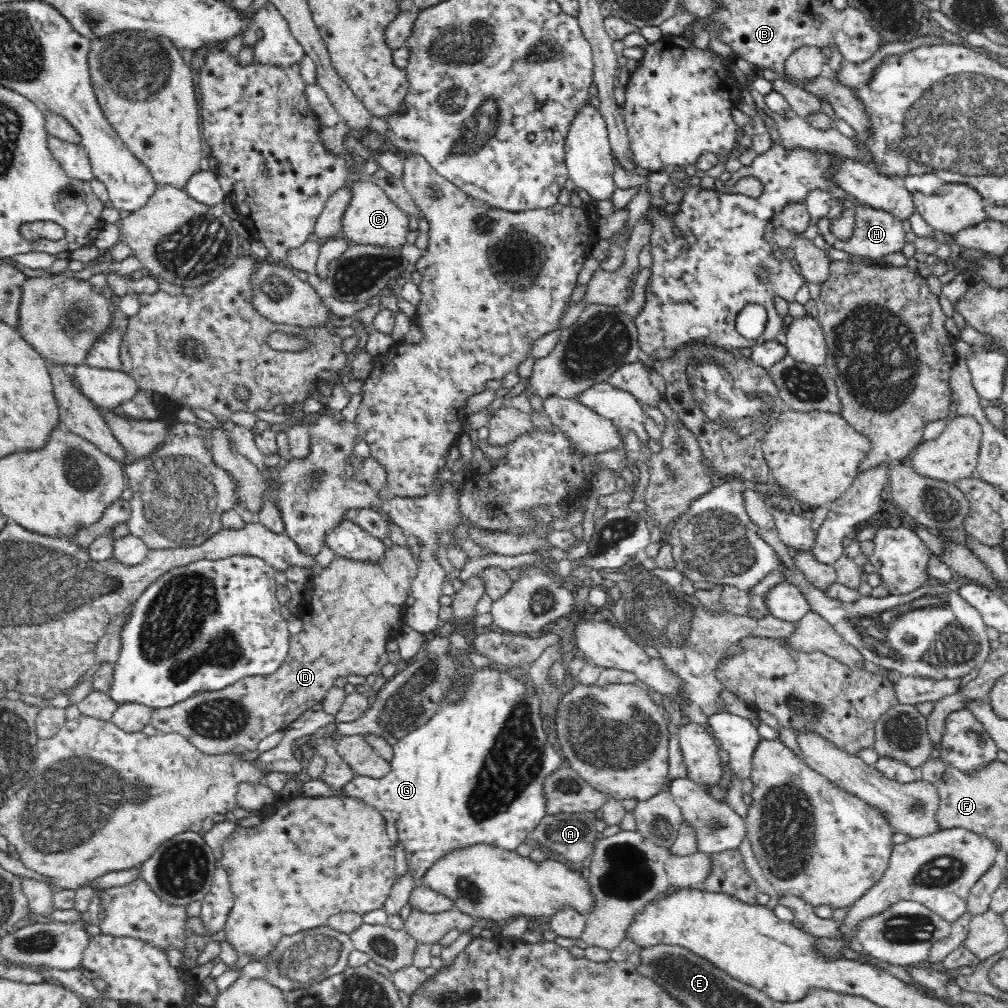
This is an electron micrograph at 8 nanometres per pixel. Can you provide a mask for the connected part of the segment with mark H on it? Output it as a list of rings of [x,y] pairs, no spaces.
[[[858,203],[853,207],[856,211],[856,231],[855,236],[846,243],[840,243],[840,241],[836,241],[836,238],[832,237],[829,225],[830,219],[824,217],[818,220],[819,235],[824,238],[828,248],[836,249],[849,255],[864,256],[872,259],[880,259],[888,254],[902,252],[907,240],[901,220],[898,217],[891,212],[874,208],[866,203]]]

